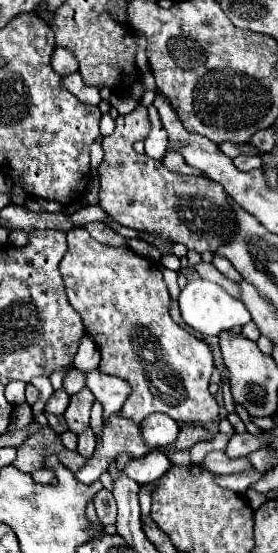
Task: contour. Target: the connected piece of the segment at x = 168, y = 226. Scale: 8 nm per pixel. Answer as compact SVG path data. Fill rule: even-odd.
M139 104L131 114L119 116L115 122L115 132L101 142L105 154L99 164L99 206L127 228L157 232L199 254L217 252L223 242L229 242L231 234L235 234L235 216L225 188L207 176L171 172L161 162L133 150L133 144L151 132L145 106Z

